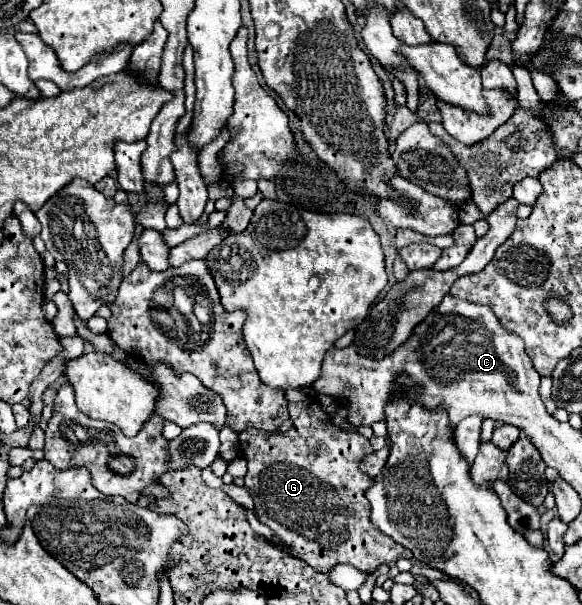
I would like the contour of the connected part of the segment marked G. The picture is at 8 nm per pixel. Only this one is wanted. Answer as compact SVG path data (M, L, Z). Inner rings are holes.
M288 389L288 391L286 391L286 399L288 399L288 411L290 411L290 419L292 419L292 427L290 427L286 433L262 433L262 431L256 431L256 429L244 429L244 431L238 435L240 451L242 451L242 455L244 455L246 461L248 461L248 473L246 473L246 477L244 477L244 487L250 491L250 495L252 495L252 499L254 499L254 505L256 505L256 513L258 513L260 523L268 525L268 527L274 531L274 535L276 535L282 543L286 543L286 547L290 549L290 553L292 553L294 557L306 561L308 565L312 565L314 569L324 571L324 573L328 573L328 569L330 569L332 565L336 565L336 563L350 563L350 565L354 565L354 567L360 569L360 571L374 571L374 569L376 569L378 565L382 565L382 563L396 563L398 559L412 559L412 551L410 551L410 549L398 545L392 537L388 537L388 535L384 535L382 531L378 531L378 529L374 527L374 523L370 521L370 501L366 499L364 493L366 493L366 489L370 489L376 481L374 481L374 477L366 475L366 473L360 469L364 457L374 451L372 445L370 445L370 441L368 441L366 437L362 437L360 433L344 433L344 431L340 431L338 427L334 427L334 425L330 423L330 417L322 411L320 403L314 401L314 397L302 393L300 389ZM318 443L324 443L326 453L320 453L320 455L316 453L316 445L318 445Z

